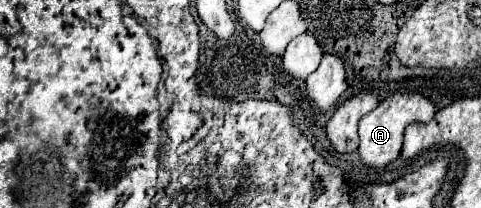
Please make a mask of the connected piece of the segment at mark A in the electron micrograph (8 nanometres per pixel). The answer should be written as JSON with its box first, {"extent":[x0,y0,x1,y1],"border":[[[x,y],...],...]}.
{"extent":[360,92,436,166],"border":[[[394,92],[388,94],[372,112],[368,112],[366,116],[362,116],[360,120],[360,156],[362,162],[366,166],[386,166],[390,162],[394,162],[400,156],[400,148],[402,148],[402,136],[404,136],[404,128],[410,122],[426,122],[432,120],[436,112],[436,106],[432,100],[428,100],[422,92]]]}

